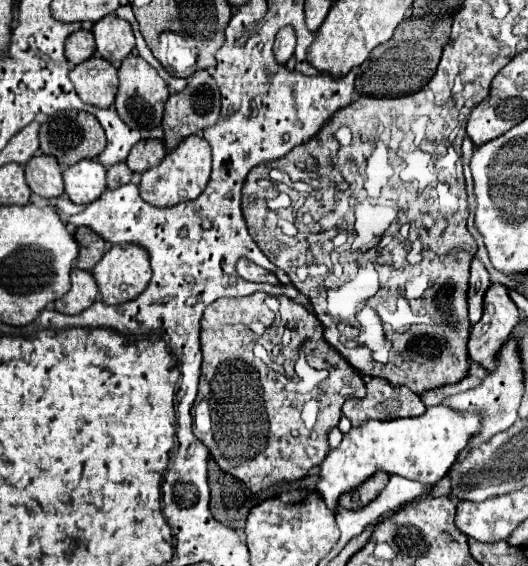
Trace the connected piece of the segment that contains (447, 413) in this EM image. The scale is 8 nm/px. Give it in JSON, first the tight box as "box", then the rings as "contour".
{"box":[316,406,482,510],"contour":[[[432,406],[418,418],[398,420],[368,420],[344,434],[340,446],[330,452],[320,468],[316,490],[322,494],[326,506],[334,510],[340,494],[358,488],[374,472],[384,470],[422,484],[436,484],[452,466],[456,456],[468,446],[468,440],[478,434],[482,416],[480,412],[458,412],[450,406]]]}

